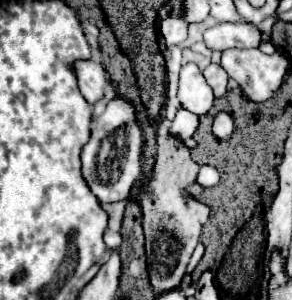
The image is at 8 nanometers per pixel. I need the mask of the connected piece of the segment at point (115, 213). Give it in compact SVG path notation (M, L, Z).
M124 201L104 205L104 211L108 213L108 219L110 219L110 221L108 221L108 229L110 229L110 231L120 231L122 213L124 213Z

